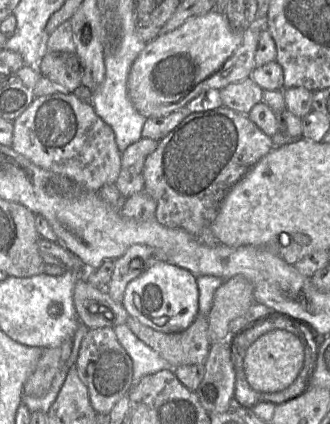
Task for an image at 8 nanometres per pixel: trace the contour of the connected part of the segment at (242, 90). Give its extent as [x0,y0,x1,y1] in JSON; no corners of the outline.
[220,77,263,114]

